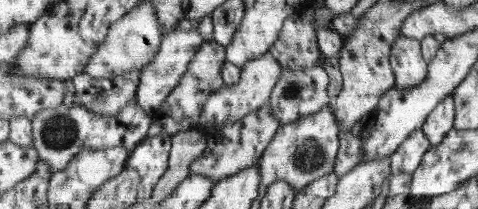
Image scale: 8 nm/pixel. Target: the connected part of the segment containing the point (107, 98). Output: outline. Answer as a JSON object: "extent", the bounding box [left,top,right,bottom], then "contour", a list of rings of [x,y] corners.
{"extent":[64,69,141,115],"contour":[[[135,69],[111,80],[93,80],[83,74],[66,79],[64,104],[83,105],[96,115],[118,115],[123,107],[136,99],[141,72]]]}

